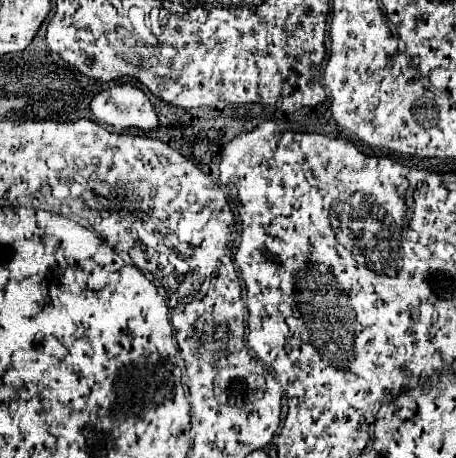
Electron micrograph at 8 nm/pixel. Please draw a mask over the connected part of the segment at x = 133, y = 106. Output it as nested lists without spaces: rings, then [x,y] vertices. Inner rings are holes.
[[[131,84],[99,92],[91,100],[91,112],[97,122],[115,130],[137,128],[149,132],[157,128],[157,114],[151,100],[141,88]]]

